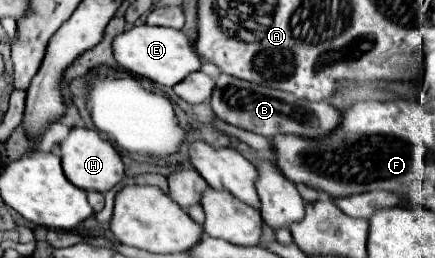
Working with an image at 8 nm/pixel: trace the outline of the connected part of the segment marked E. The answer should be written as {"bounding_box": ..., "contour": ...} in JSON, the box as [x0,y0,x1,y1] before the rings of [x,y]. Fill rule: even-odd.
{"bounding_box":[113,26,201,86],"contour":[[[131,26],[129,30],[117,34],[113,38],[113,56],[125,70],[163,86],[175,86],[201,66],[201,58],[181,30],[157,26]]]}

